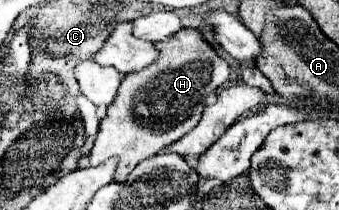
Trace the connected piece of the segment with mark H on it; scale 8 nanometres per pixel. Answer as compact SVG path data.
M185 28L167 42L155 42L161 56L139 72L123 78L115 102L101 120L97 140L91 150L91 166L117 158L113 182L123 182L145 158L159 154L165 146L183 138L201 120L207 96L229 78L229 64L203 38L199 28Z

